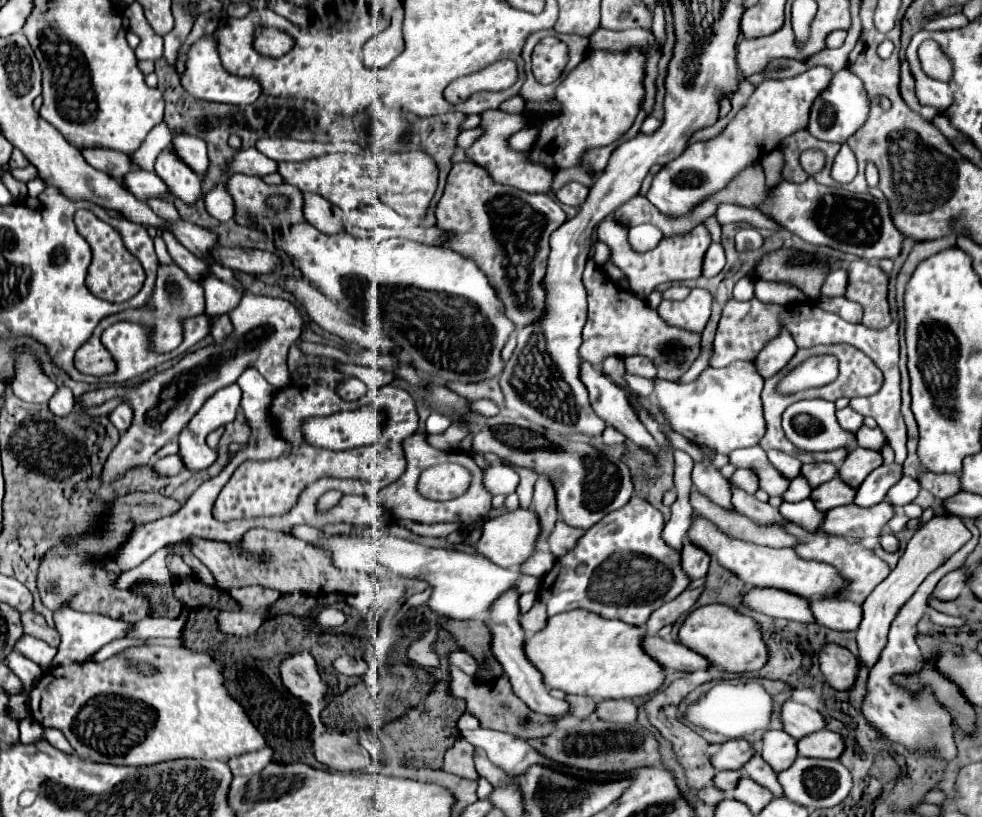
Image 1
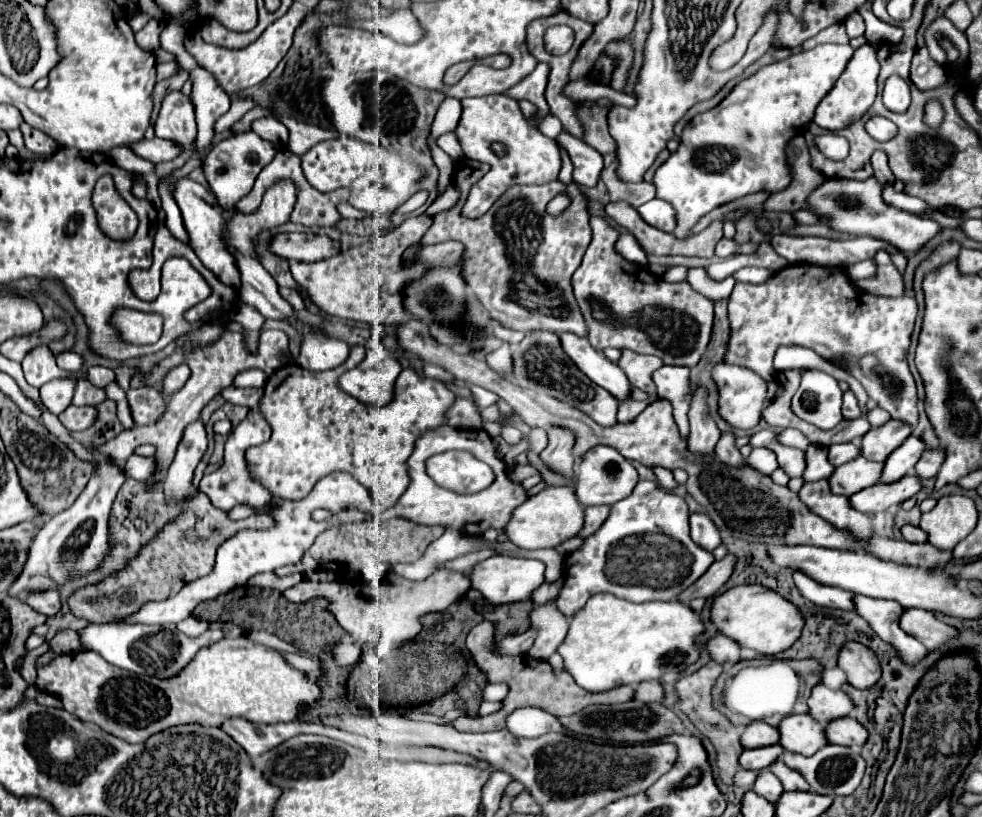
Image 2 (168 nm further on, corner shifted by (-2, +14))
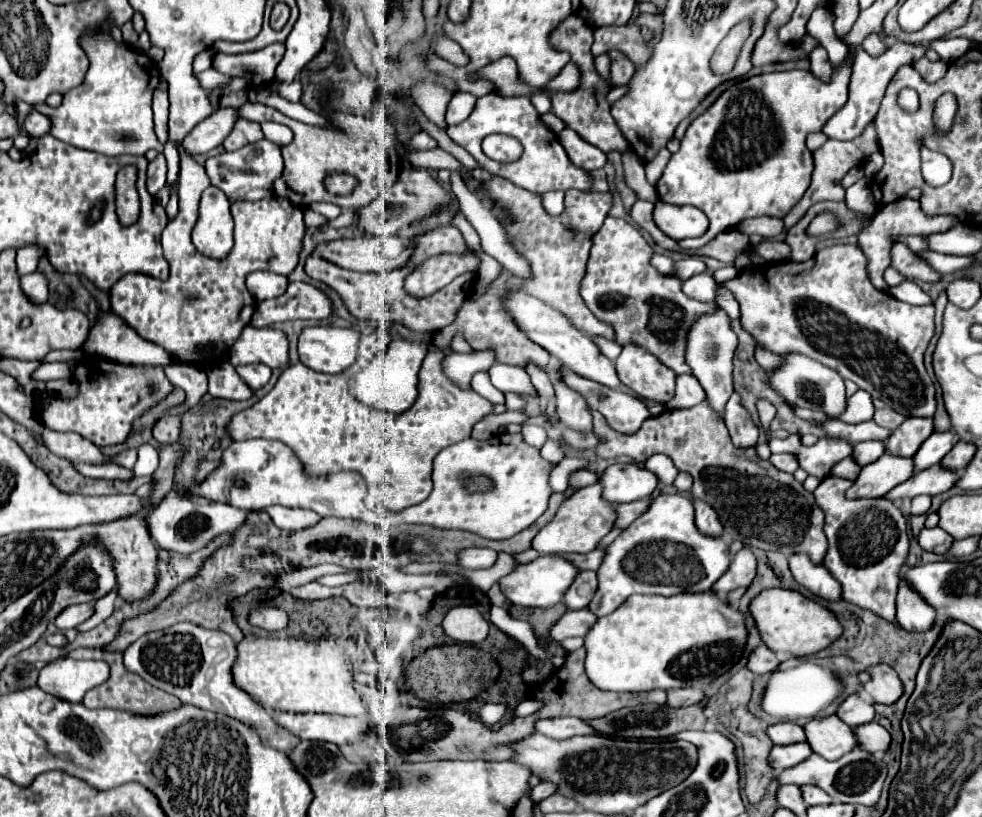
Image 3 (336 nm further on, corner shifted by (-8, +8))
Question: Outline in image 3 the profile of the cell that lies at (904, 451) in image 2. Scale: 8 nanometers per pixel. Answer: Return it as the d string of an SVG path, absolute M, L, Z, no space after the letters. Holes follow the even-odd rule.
M952 430L948 432L934 432L916 452L916 470L930 468L934 464L940 464L940 460L952 450L952 446L960 440L960 436Z

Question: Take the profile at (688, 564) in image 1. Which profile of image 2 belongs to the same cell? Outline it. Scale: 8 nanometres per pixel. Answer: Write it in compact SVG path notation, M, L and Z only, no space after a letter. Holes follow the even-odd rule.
M690 514L690 538L708 552L712 552L722 542L718 528L706 514Z

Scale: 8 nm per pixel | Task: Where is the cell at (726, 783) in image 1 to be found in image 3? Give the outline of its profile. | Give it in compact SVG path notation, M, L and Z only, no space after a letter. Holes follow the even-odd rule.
M808 742L774 746L772 748L772 766L774 768L792 768L792 766L804 762L810 754L812 754L812 748Z

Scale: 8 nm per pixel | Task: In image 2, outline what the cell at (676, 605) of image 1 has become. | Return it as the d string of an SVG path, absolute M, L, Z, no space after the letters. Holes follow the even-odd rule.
M726 554L722 560L714 562L690 588L682 590L678 594L678 602L690 602L694 598L710 598L710 596L716 596L716 592L720 590L720 586L730 578L732 574L732 568L734 568L734 562L736 558L732 554Z

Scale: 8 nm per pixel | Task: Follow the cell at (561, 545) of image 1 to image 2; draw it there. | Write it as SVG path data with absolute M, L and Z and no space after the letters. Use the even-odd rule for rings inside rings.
M588 506L588 508L584 510L584 526L582 526L582 530L578 532L578 536L580 536L580 538L586 538L586 536L594 534L594 532L600 528L602 520L606 520L608 510L610 510L610 506Z

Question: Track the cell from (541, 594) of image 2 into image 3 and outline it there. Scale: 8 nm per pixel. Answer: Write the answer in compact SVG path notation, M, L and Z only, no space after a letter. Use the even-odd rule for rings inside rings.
M582 572L574 586L568 590L568 594L564 596L564 604L568 606L568 610L580 610L580 608L586 608L588 602L594 598L594 592L598 588L598 578L596 578L596 572Z

